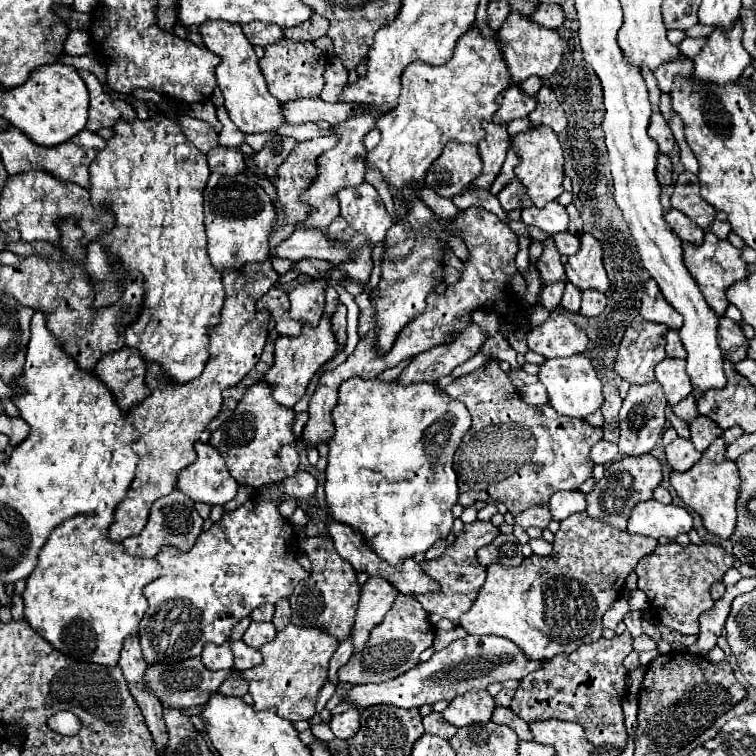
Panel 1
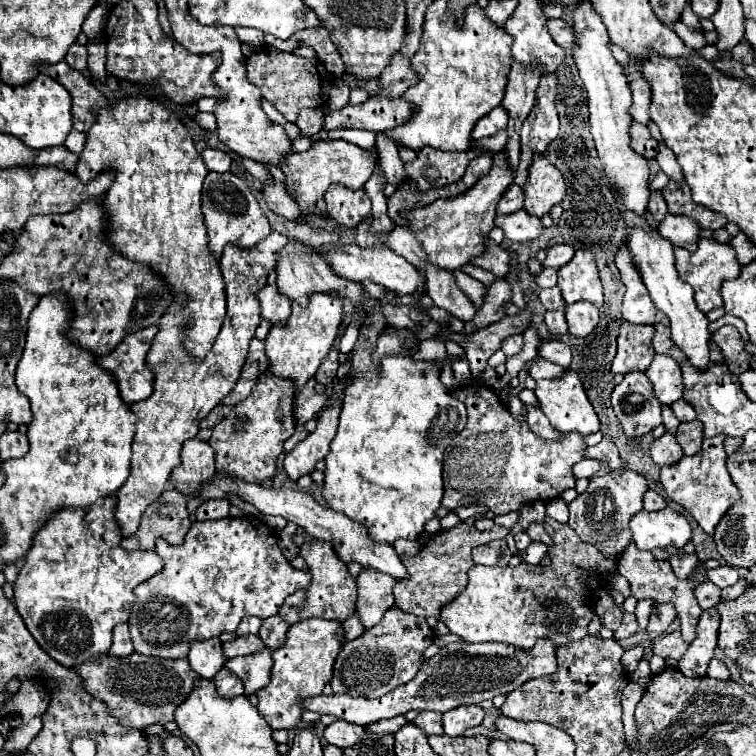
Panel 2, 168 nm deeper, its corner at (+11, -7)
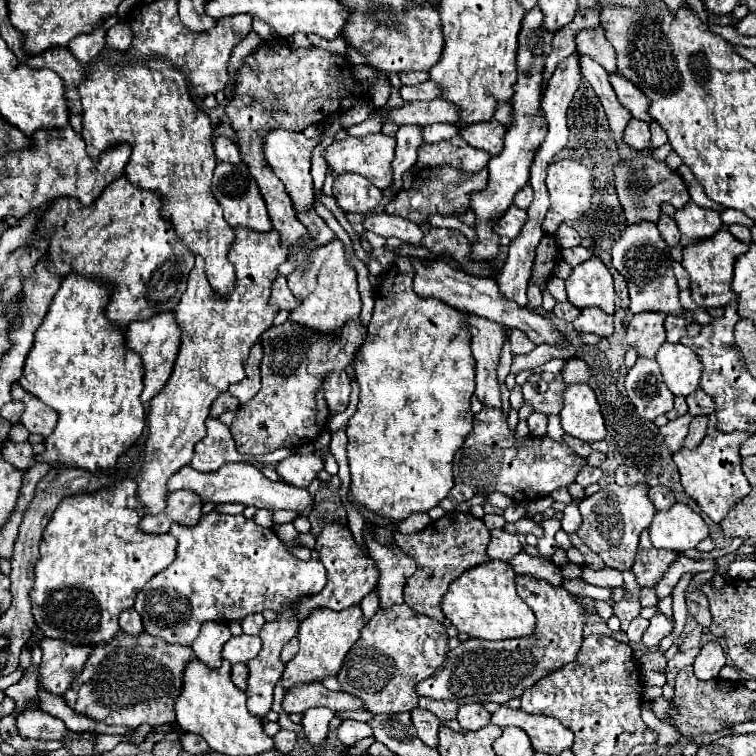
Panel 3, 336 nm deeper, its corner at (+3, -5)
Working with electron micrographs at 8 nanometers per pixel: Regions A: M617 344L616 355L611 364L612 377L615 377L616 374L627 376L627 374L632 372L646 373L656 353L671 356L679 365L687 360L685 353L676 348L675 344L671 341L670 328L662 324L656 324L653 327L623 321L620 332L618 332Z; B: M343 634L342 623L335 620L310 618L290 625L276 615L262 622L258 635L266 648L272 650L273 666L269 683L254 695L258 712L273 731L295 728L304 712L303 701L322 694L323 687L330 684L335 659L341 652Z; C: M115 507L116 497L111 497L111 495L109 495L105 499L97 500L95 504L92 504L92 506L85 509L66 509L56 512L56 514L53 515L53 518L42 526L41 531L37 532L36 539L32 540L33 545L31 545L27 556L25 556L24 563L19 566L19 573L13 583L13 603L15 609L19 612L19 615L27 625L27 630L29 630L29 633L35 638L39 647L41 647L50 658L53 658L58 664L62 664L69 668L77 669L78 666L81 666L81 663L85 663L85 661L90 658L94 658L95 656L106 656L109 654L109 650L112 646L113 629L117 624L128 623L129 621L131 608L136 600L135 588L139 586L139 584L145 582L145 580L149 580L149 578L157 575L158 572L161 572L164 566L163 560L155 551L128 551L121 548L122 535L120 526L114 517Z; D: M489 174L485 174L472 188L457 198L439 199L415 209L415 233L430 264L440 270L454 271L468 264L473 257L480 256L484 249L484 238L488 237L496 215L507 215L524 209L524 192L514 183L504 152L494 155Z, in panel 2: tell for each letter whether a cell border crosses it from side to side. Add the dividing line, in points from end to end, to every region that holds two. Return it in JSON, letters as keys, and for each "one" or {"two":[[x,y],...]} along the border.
{"A":{"two":[[654,327],[655,331],[651,344],[655,353]]},"B":{"two":[[290,625],[287,628],[282,644],[272,651]]},"C":"one","D":{"two":[[513,183],[500,196],[495,207],[496,214]]}}

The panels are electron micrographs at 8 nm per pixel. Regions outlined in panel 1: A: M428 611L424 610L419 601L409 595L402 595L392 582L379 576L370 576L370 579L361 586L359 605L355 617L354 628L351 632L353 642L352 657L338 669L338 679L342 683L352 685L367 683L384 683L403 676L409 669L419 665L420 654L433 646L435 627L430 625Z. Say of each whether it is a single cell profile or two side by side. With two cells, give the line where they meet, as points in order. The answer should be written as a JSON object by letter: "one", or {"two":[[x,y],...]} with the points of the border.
{"A":{"two":[[399,593],[391,604],[389,611],[369,633],[363,647],[354,653]]}}

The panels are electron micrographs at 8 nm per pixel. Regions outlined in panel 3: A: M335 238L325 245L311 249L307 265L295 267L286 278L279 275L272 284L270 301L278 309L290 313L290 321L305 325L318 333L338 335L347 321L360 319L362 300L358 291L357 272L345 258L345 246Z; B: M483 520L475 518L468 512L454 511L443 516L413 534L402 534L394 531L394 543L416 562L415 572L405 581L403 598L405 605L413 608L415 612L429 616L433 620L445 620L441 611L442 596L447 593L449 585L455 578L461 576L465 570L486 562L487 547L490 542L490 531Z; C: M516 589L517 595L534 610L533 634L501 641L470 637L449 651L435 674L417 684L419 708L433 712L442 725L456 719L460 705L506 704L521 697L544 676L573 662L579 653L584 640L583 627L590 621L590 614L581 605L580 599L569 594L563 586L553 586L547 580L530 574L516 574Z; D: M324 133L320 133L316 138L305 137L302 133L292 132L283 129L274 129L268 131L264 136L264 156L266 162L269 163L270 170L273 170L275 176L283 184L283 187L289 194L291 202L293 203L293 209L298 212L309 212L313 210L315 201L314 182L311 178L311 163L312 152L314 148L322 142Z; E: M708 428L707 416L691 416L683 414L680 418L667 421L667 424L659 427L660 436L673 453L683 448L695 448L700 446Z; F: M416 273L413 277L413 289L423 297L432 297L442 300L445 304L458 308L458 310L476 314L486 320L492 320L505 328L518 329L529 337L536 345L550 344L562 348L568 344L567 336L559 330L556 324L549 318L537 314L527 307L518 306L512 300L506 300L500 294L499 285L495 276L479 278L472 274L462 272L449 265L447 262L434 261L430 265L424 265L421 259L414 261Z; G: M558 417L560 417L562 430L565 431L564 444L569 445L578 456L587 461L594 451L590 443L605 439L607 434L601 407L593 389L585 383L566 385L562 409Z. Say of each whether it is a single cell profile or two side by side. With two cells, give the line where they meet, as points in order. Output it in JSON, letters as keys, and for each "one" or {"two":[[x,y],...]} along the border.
{"A":{"two":[[286,277],[288,288],[298,300],[297,305],[291,312]]},"B":"one","C":{"two":[[419,696],[453,699],[459,705]]},"D":"one","E":{"two":[[693,416],[689,422],[686,436],[682,441],[683,446]]},"F":"one","G":{"two":[[565,435],[573,435],[589,443]]}}

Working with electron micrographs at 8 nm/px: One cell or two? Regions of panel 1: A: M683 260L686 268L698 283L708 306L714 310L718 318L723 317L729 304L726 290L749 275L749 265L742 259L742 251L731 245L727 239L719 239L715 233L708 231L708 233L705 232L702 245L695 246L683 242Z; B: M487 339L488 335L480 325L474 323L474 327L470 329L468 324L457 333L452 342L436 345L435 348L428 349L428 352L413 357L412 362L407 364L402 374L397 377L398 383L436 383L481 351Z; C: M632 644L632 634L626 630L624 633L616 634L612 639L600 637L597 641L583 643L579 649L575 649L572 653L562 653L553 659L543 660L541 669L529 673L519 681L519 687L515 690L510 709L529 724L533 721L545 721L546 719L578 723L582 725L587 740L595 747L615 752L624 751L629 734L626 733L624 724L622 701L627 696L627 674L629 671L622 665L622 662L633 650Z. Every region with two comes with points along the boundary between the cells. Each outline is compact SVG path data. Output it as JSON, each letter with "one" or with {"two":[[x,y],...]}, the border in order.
{"A":"one","B":"one","C":"one"}

